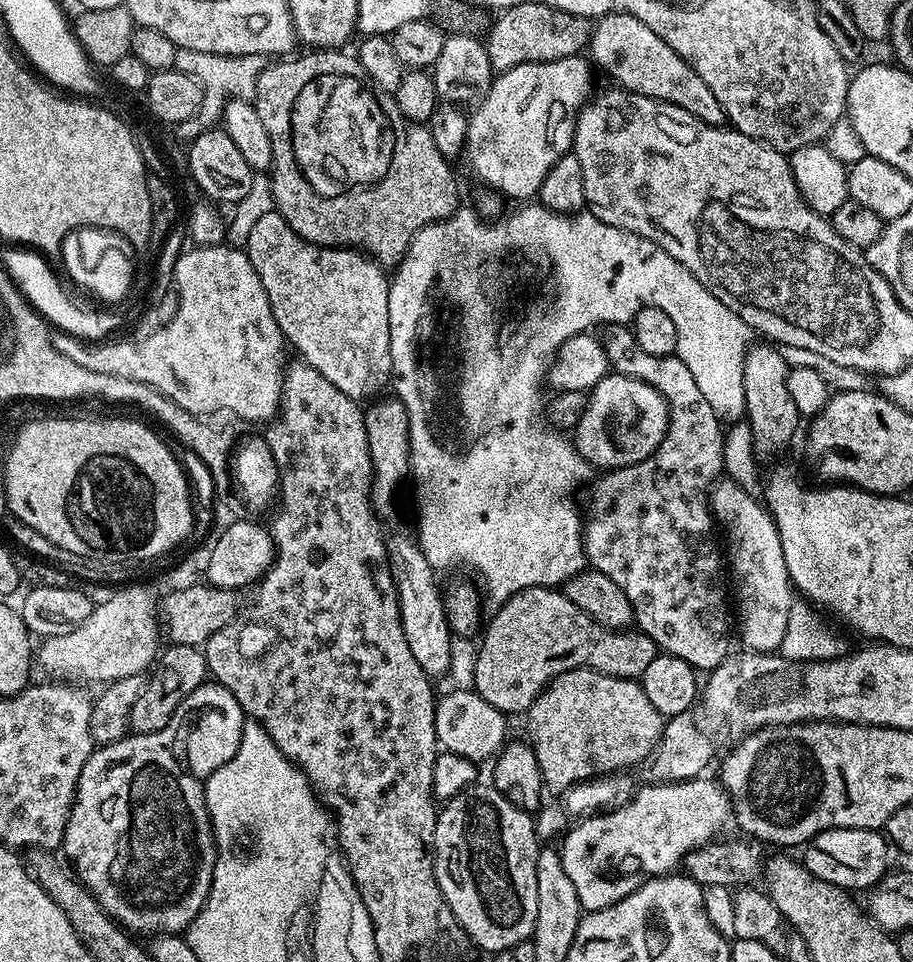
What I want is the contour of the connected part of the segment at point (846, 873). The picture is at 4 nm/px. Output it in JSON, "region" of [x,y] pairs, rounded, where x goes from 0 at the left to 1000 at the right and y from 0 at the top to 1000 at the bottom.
{"region":[[[910,861],[885,874],[880,883],[878,897],[884,906],[892,909],[892,913],[909,917],[916,923],[954,925],[974,905],[973,881],[975,877],[967,864],[957,861]]]}

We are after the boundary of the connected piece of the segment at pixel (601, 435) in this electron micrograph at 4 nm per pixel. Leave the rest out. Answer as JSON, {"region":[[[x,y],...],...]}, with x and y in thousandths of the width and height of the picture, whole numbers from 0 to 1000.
{"region":[[[667,389],[644,407],[637,435],[629,446],[629,460],[650,488],[685,486],[716,472],[731,446],[732,419],[725,409],[702,395]]]}

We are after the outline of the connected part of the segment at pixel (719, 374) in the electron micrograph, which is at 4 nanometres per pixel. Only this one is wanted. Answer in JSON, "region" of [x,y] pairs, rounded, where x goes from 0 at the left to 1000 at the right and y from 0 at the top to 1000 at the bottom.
{"region":[[[589,210],[574,215],[565,218],[565,229],[561,229],[561,233],[552,233],[552,237],[542,237],[538,232],[535,254],[543,258],[543,254],[565,254],[565,249],[574,249],[574,254],[578,254],[578,249],[583,249],[583,254],[596,254],[596,258],[609,266],[609,274],[613,274],[613,283],[618,283],[618,287],[613,287],[613,312],[609,312],[609,324],[605,324],[605,328],[609,328],[609,353],[619,358],[634,345],[652,342],[652,337],[688,337],[705,320],[726,322],[743,342],[739,369],[751,376],[756,389],[760,389],[760,397],[770,399],[777,409],[782,410],[784,431],[793,439],[806,437],[809,432],[812,436],[816,431],[815,369],[825,357],[826,345],[807,324],[786,314],[786,310],[782,310],[775,298],[765,293],[765,289],[760,289],[760,285],[756,285],[747,272],[729,264],[725,256],[712,252],[705,245],[659,231],[643,218],[625,222],[605,220]]]}

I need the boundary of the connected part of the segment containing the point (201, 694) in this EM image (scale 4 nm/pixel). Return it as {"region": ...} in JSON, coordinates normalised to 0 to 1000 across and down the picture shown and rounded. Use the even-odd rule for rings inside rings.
{"region":[[[225,709],[198,730],[191,738],[189,747],[176,761],[141,763],[129,771],[106,777],[99,784],[94,796],[90,796],[90,805],[85,809],[83,818],[83,833],[79,835],[77,850],[72,854],[68,886],[79,893],[78,901],[81,906],[83,901],[82,910],[95,923],[97,929],[112,942],[123,940],[123,945],[120,944],[123,955],[135,962],[137,966],[148,970],[147,968],[162,969],[166,964],[171,964],[170,968],[175,971],[197,971],[221,946],[232,920],[232,909],[237,899],[237,872],[232,866],[232,851],[223,828],[223,812],[235,798],[243,797],[261,780],[268,752],[269,745],[261,726],[256,726],[256,721],[252,721],[252,717],[248,717],[241,711]]]}

